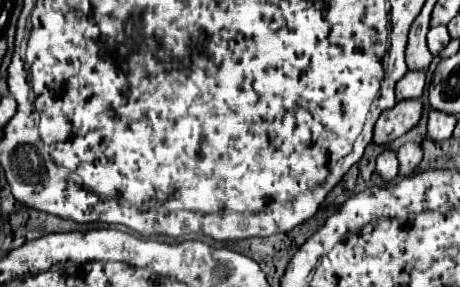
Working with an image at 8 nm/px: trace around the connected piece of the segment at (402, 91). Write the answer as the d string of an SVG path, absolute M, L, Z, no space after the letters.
M408 71L408 73L396 83L396 101L420 99L424 85L426 85L426 75L424 75L424 73L420 73L420 71Z

